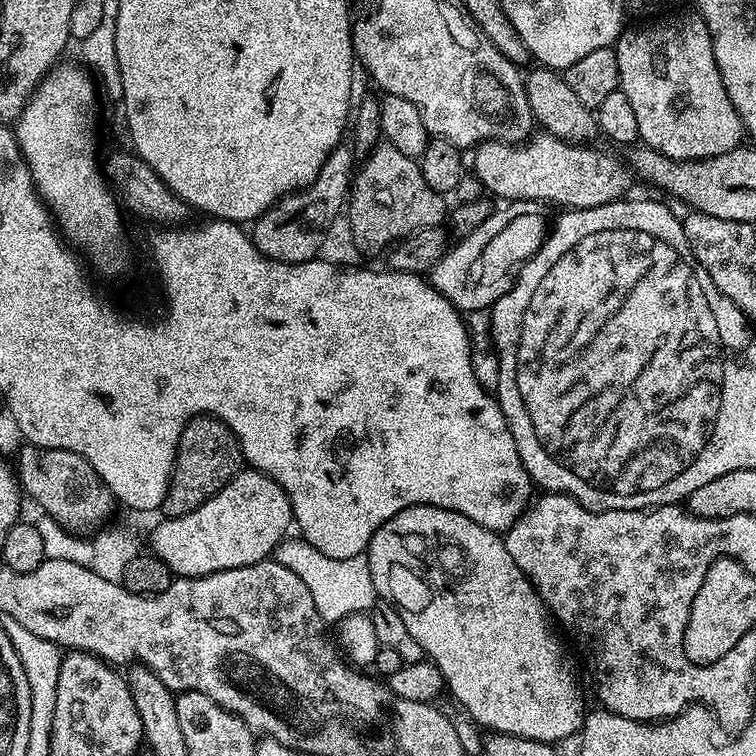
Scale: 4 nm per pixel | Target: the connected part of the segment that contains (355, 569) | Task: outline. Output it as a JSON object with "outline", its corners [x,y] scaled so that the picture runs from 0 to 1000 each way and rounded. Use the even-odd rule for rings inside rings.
{"outline":[[[377,712],[370,716],[362,731],[369,746],[389,754],[399,770],[405,770],[405,780],[415,790],[415,802],[421,802],[425,821],[448,823],[470,810],[487,810],[497,798],[497,776],[489,765],[489,749],[485,734],[468,738],[431,738],[415,722],[410,722],[401,712]]]}

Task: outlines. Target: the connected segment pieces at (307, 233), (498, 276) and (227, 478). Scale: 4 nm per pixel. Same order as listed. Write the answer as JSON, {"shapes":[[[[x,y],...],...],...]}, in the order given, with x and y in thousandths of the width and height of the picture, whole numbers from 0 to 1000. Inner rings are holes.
{"shapes":[[[[450,189],[439,197],[431,209],[426,225],[403,249],[366,265],[336,292],[331,311],[336,325],[353,344],[370,344],[376,349],[398,349],[419,343],[423,327],[434,312],[434,300],[444,284],[451,284],[463,254],[463,222],[460,210],[467,210],[468,201],[459,189]]],[[[679,265],[665,271],[667,276],[653,278],[627,304],[627,310],[607,313],[589,333],[586,341],[578,347],[569,357],[569,374],[571,374],[583,389],[598,401],[610,414],[618,415],[627,410],[639,407],[649,409],[664,389],[669,389],[677,382],[680,357],[694,349],[709,332],[720,324],[722,316],[722,296],[720,302],[721,271],[709,265]]],[[[261,548],[241,569],[228,612],[228,631],[214,668],[218,684],[245,683],[251,675],[262,675],[288,648],[298,646],[324,618],[325,610],[315,579],[288,552]]]]}

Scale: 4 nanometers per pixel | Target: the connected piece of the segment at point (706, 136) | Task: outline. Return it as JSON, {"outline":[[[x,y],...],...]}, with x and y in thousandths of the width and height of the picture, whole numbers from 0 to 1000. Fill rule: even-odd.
{"outline":[[[911,13],[911,16],[902,17],[901,21],[889,21],[885,26],[868,26],[864,32],[849,33],[848,37],[835,37],[821,42],[820,52],[815,54],[812,62],[817,77],[819,120],[828,124],[835,143],[839,144],[840,153],[844,155],[847,185],[856,194],[870,198],[870,204],[881,204],[881,209],[892,209],[893,212],[933,212],[980,194],[983,185],[979,184],[985,184],[987,180],[984,163],[976,146],[971,146],[971,135],[966,135],[960,114],[955,114],[955,98],[950,98],[950,82],[944,82],[944,61],[939,50],[939,40],[934,34],[934,29],[926,22],[926,17]]]}

